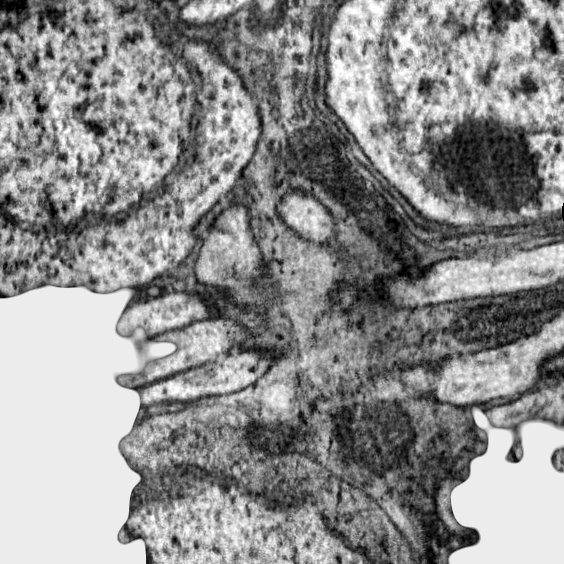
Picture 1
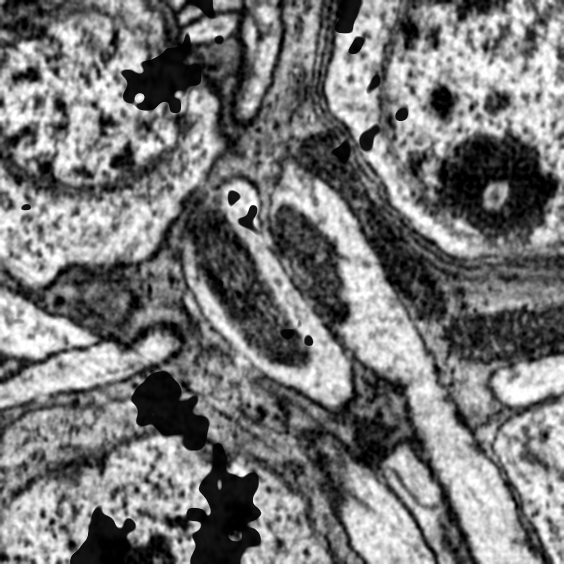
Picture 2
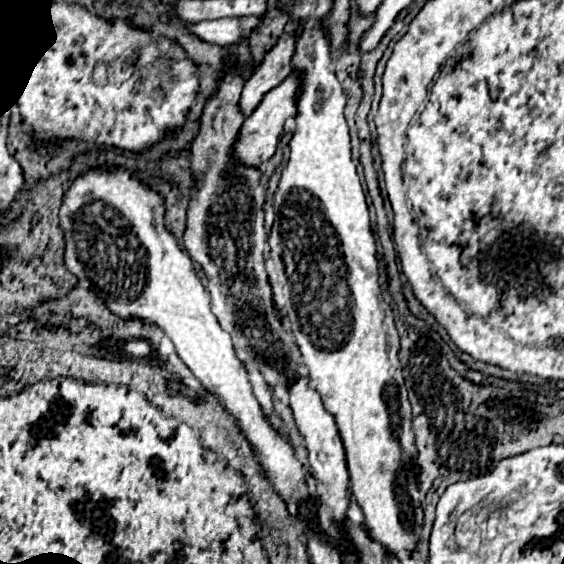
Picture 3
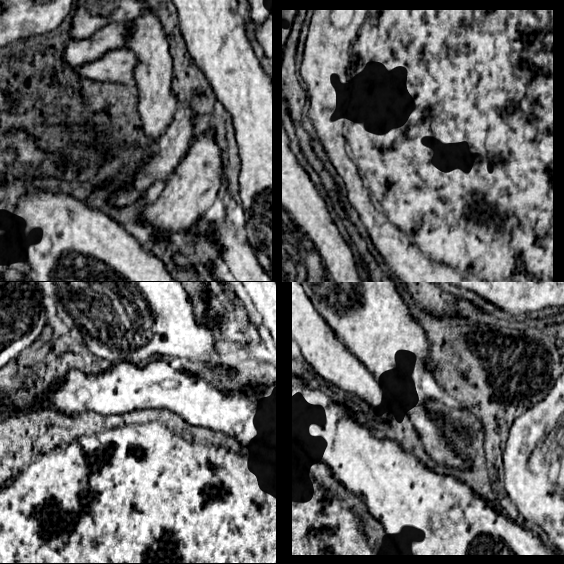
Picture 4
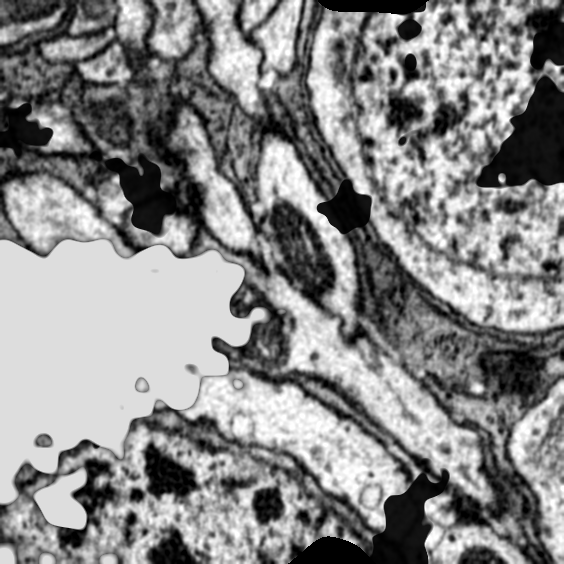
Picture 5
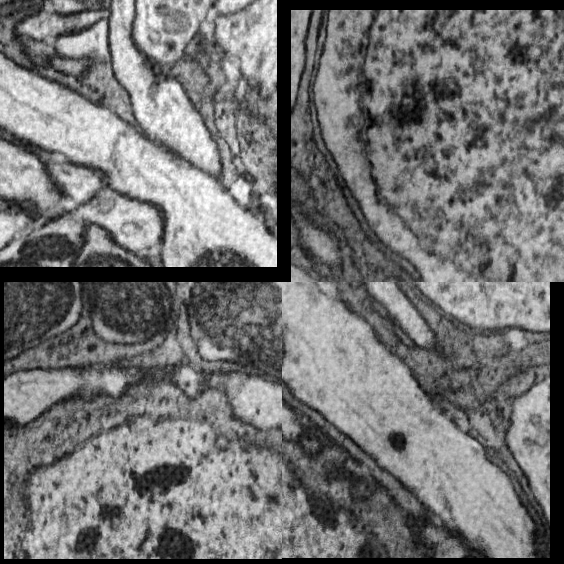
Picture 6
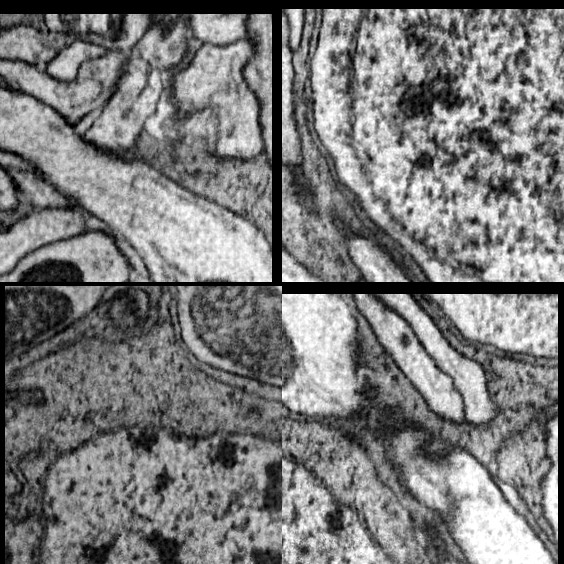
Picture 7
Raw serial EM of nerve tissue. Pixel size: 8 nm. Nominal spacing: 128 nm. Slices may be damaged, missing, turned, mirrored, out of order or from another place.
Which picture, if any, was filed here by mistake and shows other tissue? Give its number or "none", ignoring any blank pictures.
none

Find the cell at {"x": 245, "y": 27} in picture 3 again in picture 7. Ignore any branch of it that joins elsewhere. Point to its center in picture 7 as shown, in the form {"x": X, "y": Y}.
{"x": 65, "y": 66}

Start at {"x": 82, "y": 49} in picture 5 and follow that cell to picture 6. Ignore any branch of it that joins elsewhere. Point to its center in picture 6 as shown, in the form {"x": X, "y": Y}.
{"x": 46, "y": 25}

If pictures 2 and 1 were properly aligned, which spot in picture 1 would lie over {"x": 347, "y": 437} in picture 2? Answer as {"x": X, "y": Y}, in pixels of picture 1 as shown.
{"x": 359, "y": 432}

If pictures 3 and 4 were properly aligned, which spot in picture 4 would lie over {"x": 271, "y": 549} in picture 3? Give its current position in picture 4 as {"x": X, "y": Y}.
{"x": 358, "y": 531}

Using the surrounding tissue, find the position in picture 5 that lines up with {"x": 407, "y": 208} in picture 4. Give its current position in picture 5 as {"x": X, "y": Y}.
{"x": 418, "y": 199}

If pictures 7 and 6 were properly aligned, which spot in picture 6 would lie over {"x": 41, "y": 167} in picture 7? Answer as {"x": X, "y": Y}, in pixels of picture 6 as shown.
{"x": 45, "y": 138}

